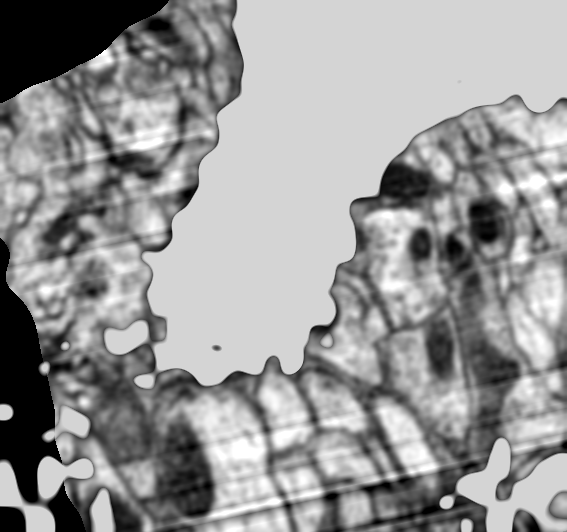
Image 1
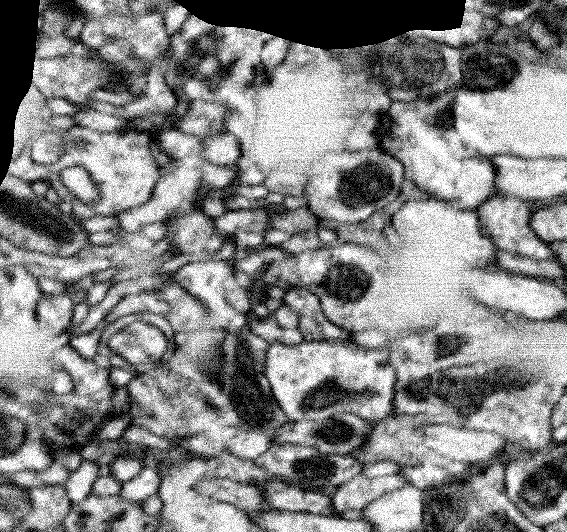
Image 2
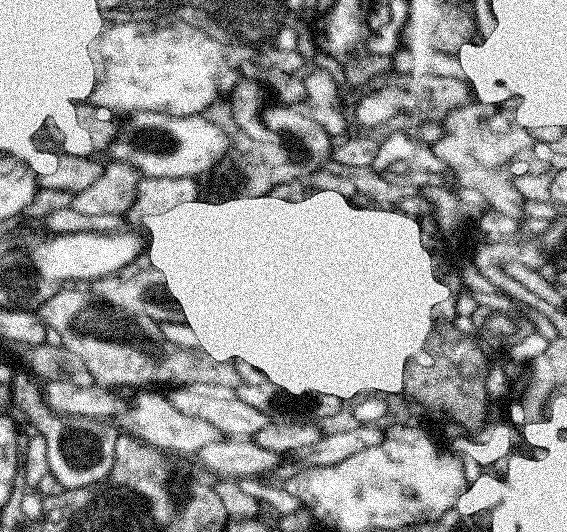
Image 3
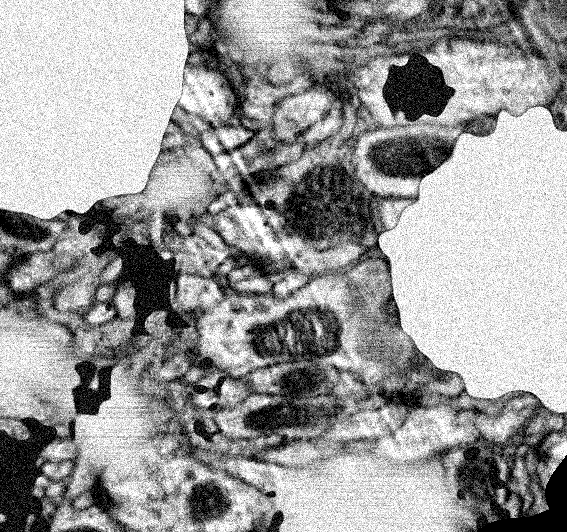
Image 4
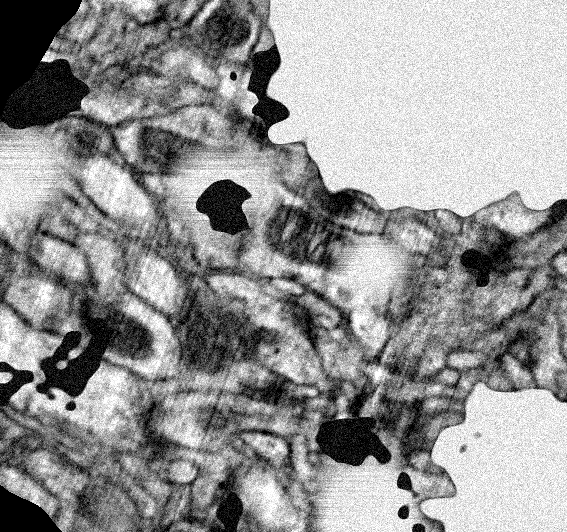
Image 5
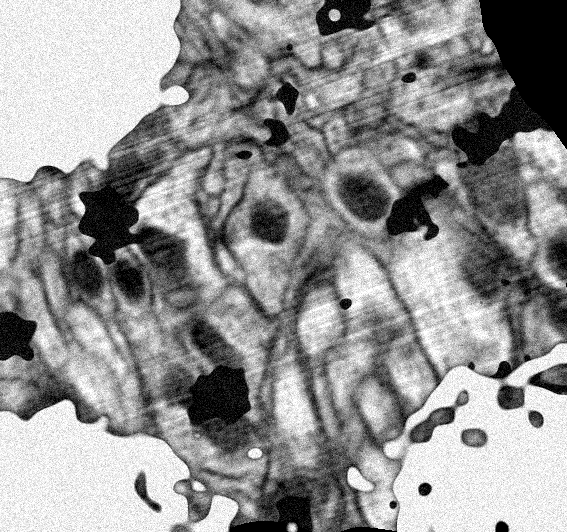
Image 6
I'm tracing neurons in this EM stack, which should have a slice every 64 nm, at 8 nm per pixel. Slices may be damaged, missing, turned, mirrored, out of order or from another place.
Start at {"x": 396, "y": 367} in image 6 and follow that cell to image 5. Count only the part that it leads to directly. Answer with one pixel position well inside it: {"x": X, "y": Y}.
{"x": 35, "y": 297}

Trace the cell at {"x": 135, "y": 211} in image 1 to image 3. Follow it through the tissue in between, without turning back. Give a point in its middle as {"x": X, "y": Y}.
{"x": 429, "y": 133}

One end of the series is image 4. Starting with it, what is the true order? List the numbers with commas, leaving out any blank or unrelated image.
4, 5, 3, 6, 2, 1

